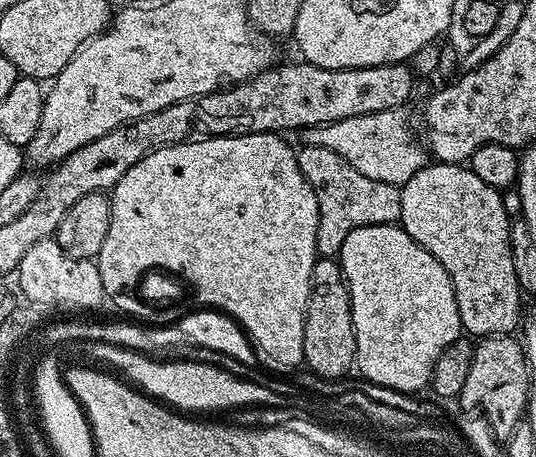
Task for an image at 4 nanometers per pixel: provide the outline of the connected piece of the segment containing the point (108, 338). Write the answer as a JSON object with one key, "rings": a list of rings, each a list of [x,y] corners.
{"rings":[[[218,310],[199,311],[203,312],[191,312],[188,316],[183,316],[180,320],[178,317],[166,326],[144,326],[139,322],[90,324],[86,319],[79,318],[79,328],[59,328],[59,336],[67,336],[67,332],[83,332],[83,336],[99,336],[97,342],[128,348],[140,352],[143,356],[150,356],[152,360],[164,362],[172,358],[176,360],[199,358],[202,357],[203,348],[208,348],[211,352],[220,352],[221,355],[228,356],[233,363],[240,364],[243,368],[256,367],[257,361],[251,348],[251,341],[230,316]]]}

